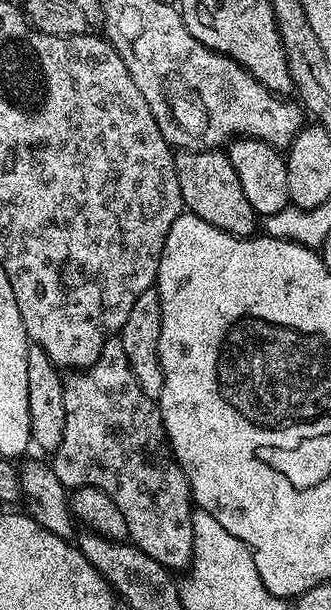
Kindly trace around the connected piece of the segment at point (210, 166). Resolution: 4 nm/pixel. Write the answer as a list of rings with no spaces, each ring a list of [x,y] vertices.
[[[223,149],[182,150],[176,154],[178,188],[182,191],[184,210],[189,214],[222,228],[227,234],[236,234],[239,238],[255,235],[258,230],[258,215],[250,208],[246,192],[242,192],[242,183],[238,181],[238,172],[230,164]]]

